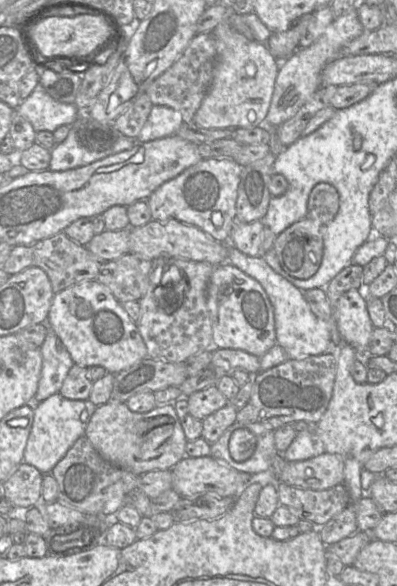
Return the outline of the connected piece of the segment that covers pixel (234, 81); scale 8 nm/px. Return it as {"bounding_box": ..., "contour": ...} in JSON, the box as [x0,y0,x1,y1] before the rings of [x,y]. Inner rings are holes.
{"bounding_box":[193,17,281,133],"contour":[[[228,17],[222,20],[212,31],[214,38],[216,40],[216,48],[217,48],[217,59],[216,64],[214,67],[214,74],[212,84],[206,96],[204,97],[200,107],[196,111],[193,117],[193,123],[201,128],[204,129],[237,129],[237,128],[254,128],[254,127],[264,127],[270,133],[270,130],[273,128],[269,128],[265,123],[265,118],[267,116],[271,99],[274,92],[275,81],[278,75],[279,64],[281,61],[278,61],[269,51],[268,47],[264,43],[257,42],[255,40],[249,40],[244,35],[236,31],[234,28],[231,27],[230,23],[228,22]]]}

